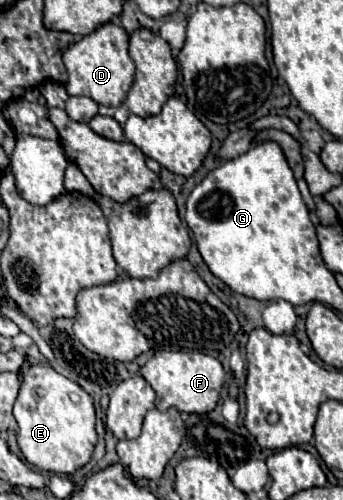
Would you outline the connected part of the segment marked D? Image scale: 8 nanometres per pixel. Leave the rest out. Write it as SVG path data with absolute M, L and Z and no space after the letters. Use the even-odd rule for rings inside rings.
M106 22L92 34L80 38L64 50L64 66L68 70L66 92L72 96L90 96L98 104L120 106L134 82L134 60L128 54L128 34L118 22Z

